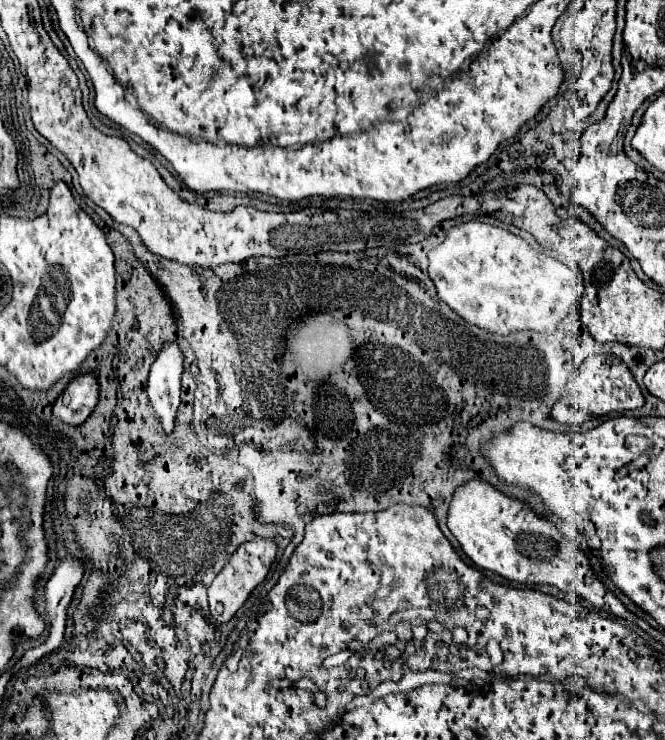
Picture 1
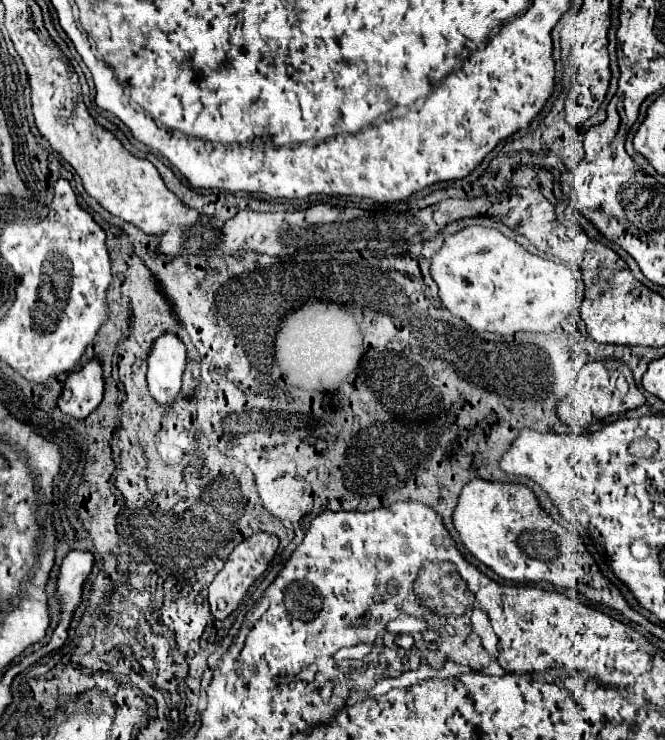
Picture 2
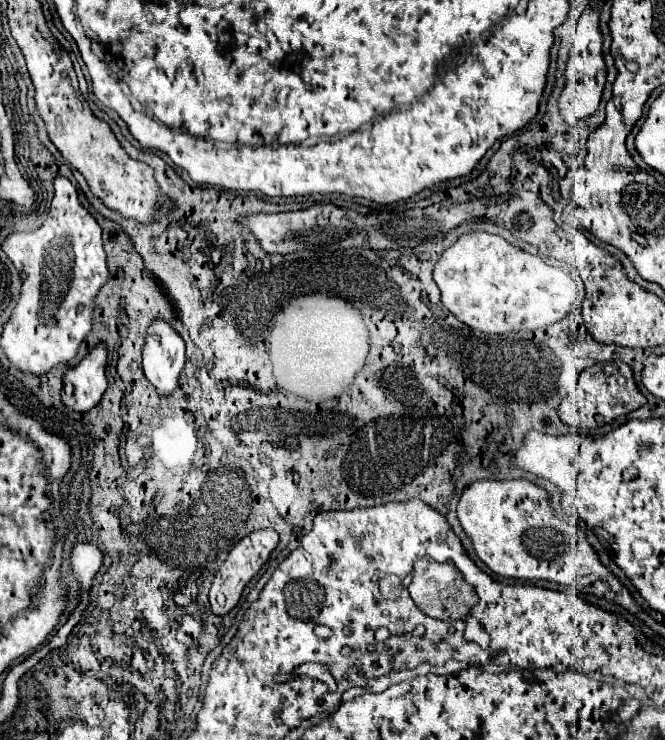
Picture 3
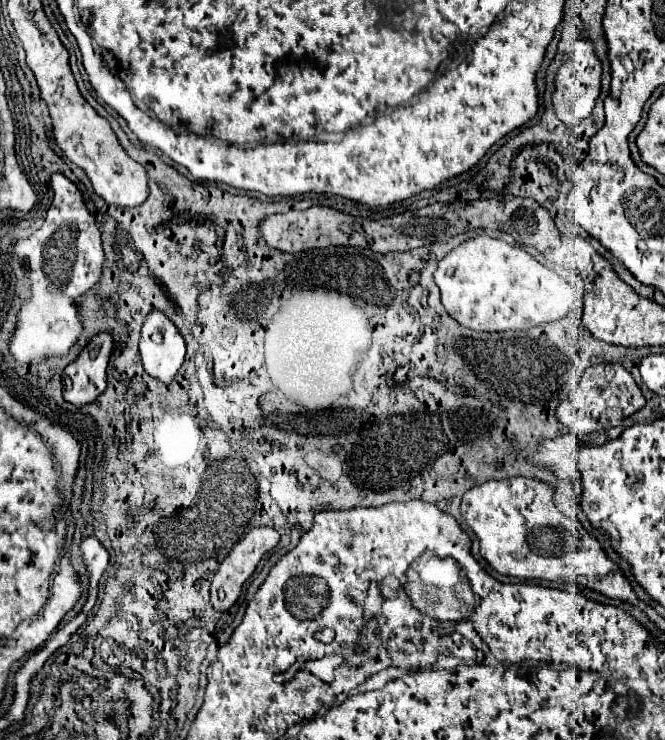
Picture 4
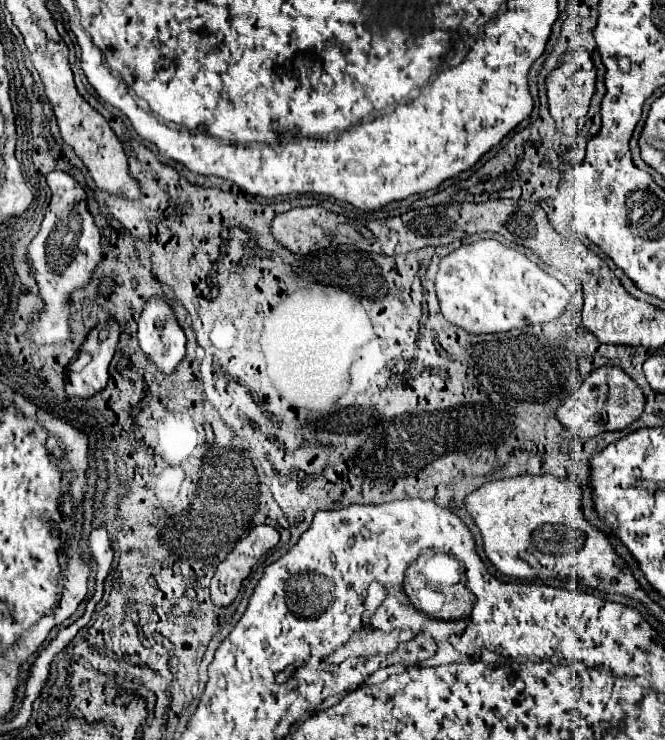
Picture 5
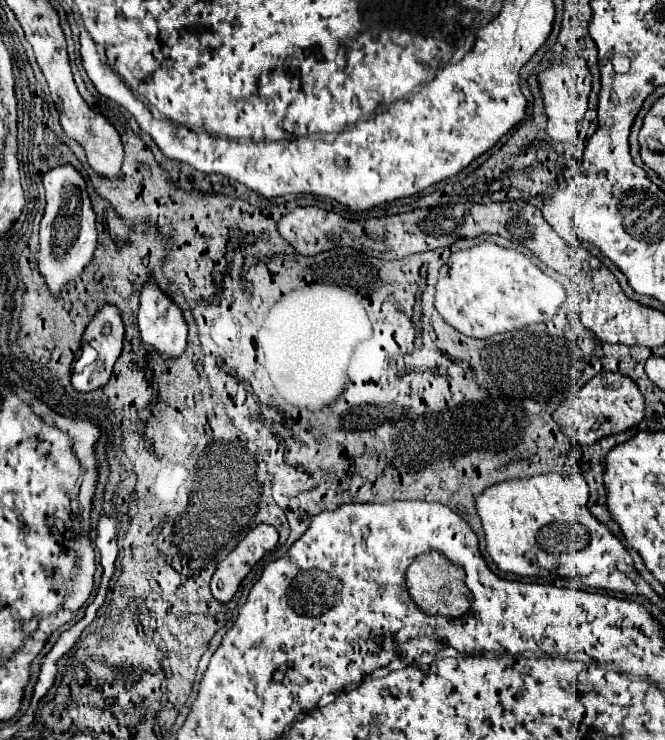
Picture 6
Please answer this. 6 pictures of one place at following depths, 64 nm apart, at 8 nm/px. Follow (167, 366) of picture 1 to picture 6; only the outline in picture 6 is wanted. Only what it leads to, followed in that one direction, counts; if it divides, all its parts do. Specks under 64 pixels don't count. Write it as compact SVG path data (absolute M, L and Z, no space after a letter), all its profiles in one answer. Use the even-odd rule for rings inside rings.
M146 286L140 294L138 328L142 342L162 358L174 360L186 348L186 322L180 308L156 286Z

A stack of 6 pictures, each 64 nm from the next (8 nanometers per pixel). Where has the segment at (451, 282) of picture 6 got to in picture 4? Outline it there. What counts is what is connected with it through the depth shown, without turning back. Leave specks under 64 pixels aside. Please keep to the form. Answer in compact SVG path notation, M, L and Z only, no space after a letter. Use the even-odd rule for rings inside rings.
M486 234L468 238L448 252L434 272L446 312L466 328L478 332L528 330L564 318L574 300L574 288L528 252Z

